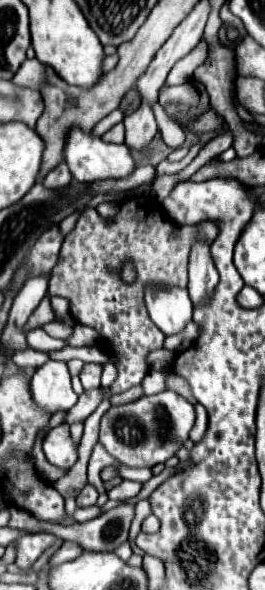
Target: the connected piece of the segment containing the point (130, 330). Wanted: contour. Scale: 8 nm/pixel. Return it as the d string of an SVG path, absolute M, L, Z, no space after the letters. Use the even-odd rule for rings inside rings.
M153 196L125 198L119 204L119 212L113 218L99 216L95 208L87 208L85 212L81 212L75 228L63 240L59 262L51 272L53 276L49 282L49 294L67 298L71 302L69 312L75 318L75 322L97 330L101 350L105 350L107 354L117 358L117 362L115 362L117 380L109 388L103 388L107 398L121 394L133 386L139 386L141 380L149 372L149 362L147 362L149 352L163 348L165 334L153 324L153 320L147 314L147 306L145 306L147 286L187 288L187 264L189 264L189 252L191 252L193 244L199 240L211 244L217 236L219 236L219 224L215 220L205 220L205 222L199 222L193 226L177 228L177 224L165 214L165 210L159 206L159 202ZM125 262L131 262L135 268L137 276L135 276L133 284L127 284L121 278L121 270L123 270Z

